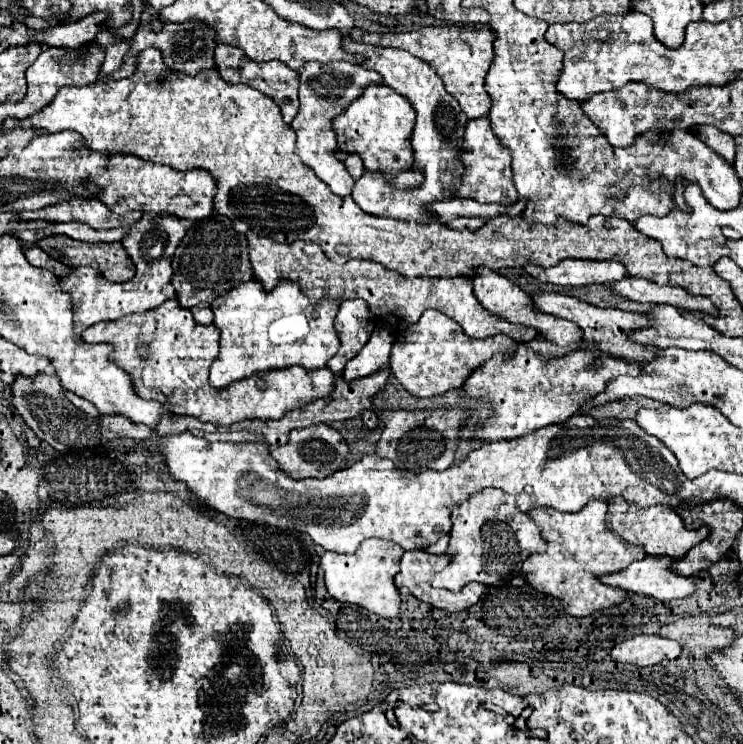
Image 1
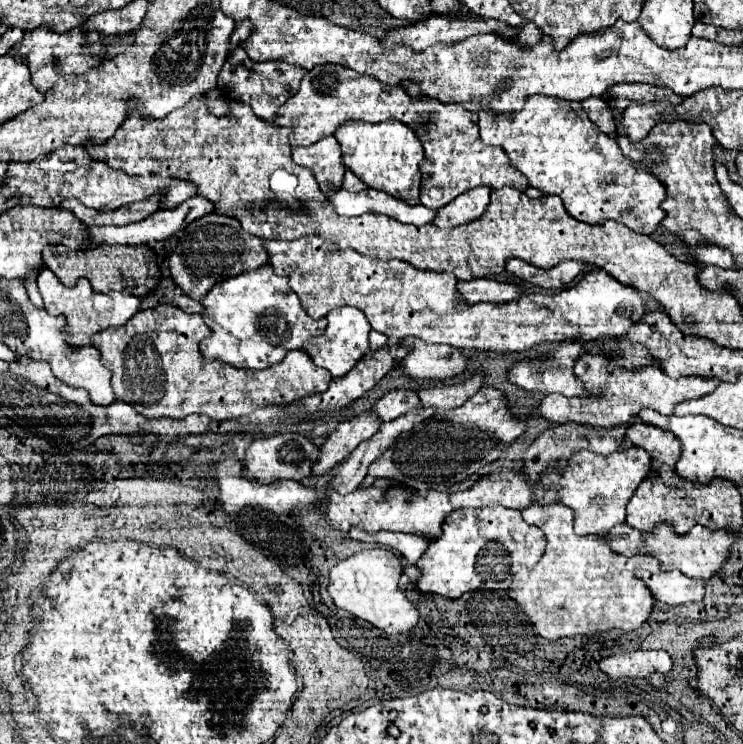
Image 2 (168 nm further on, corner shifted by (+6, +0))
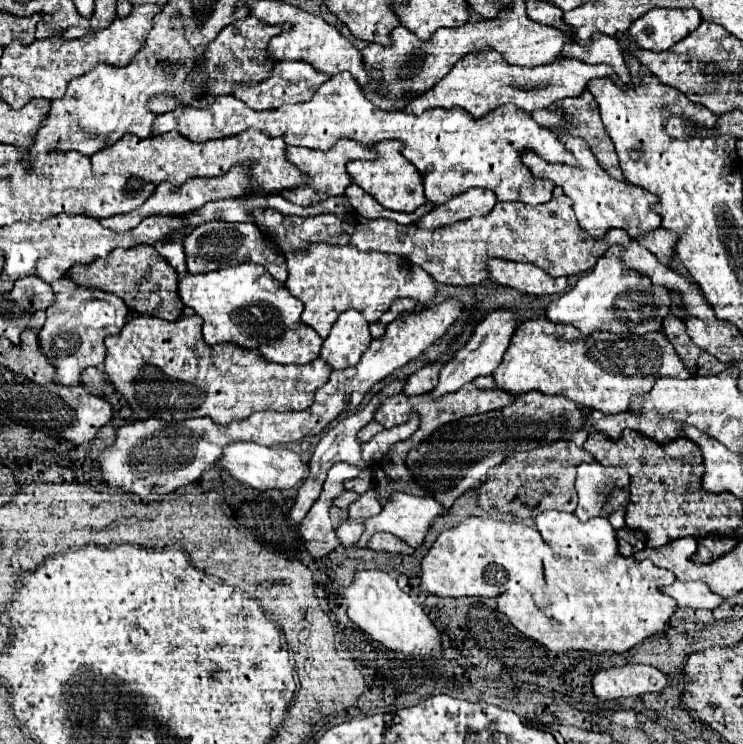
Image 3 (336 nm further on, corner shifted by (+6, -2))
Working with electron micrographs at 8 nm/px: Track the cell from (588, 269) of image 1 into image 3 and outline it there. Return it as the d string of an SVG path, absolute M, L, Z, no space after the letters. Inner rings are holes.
M491 258L487 262L489 279L503 286L511 286L525 294L545 296L545 294L559 294L567 290L567 278L551 278L535 264L501 260Z

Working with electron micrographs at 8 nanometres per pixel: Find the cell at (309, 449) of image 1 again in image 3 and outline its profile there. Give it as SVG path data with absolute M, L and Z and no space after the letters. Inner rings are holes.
M235 442L235 444L227 446L227 450L223 450L223 458L217 464L221 468L229 470L235 480L239 480L241 484L247 484L255 490L293 488L297 482L301 482L305 478L305 472L307 472L307 464L293 450L283 448L283 446L259 446L255 442Z

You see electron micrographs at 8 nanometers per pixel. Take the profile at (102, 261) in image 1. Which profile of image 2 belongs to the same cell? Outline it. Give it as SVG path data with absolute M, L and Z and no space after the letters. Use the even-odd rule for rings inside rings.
M115 244L115 246L97 246L91 250L71 250L67 246L47 246L43 252L45 266L65 284L75 286L79 278L87 278L95 292L107 294L111 290L127 290L135 296L145 298L153 294L159 286L161 272L155 250L149 246L131 246L131 244Z

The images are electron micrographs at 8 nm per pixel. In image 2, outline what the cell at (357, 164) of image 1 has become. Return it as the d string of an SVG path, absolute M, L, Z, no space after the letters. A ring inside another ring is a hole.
M347 170L345 172L345 180L343 180L343 188L349 190L349 192L361 192L361 190L367 188L367 184L361 178L357 178L353 172Z

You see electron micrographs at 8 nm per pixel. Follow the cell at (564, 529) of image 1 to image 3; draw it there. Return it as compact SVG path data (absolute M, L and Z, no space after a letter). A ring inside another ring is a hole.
M545 510L535 520L535 528L551 548L549 560L545 564L545 582L555 590L561 600L553 600L551 612L541 610L537 604L507 604L507 592L497 598L497 608L511 620L511 624L521 630L527 638L545 644L551 652L567 650L591 650L591 652L627 652L641 640L659 632L663 624L671 618L677 604L661 592L661 586L675 580L675 576L653 566L649 560L633 560L617 552L615 530L607 518L593 518L591 522L579 522L571 512Z

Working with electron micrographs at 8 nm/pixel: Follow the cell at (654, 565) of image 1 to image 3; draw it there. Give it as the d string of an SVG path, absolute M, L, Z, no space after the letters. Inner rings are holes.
M673 582L667 586L667 596L677 600L679 608L717 608L723 598L713 594L703 582Z

